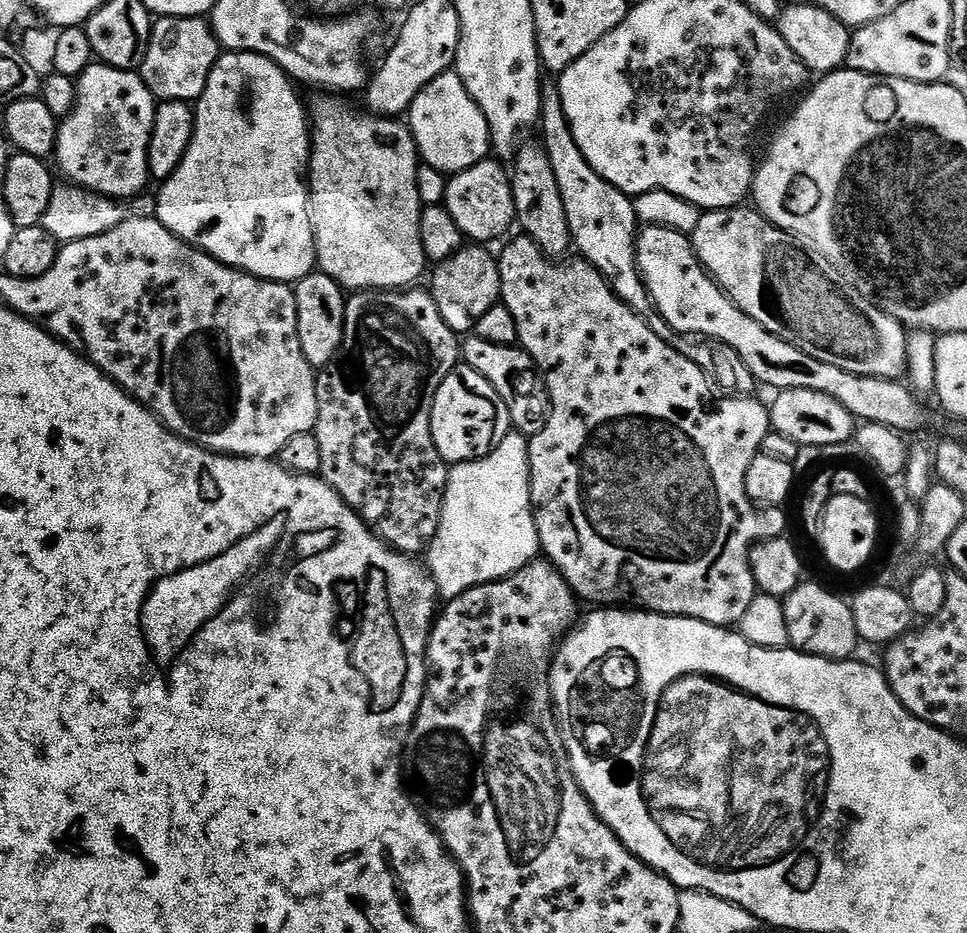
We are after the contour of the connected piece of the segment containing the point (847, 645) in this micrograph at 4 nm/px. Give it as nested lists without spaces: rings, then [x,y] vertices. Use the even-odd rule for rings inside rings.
[[[801,582],[784,601],[784,631],[786,640],[797,652],[821,656],[827,660],[846,660],[853,655],[860,635],[854,626],[852,605],[847,599],[835,596],[820,584]]]

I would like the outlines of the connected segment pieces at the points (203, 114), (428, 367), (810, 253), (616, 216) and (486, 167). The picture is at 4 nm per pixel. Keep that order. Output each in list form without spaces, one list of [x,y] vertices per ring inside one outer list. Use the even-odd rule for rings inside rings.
[[[225,51],[217,60],[214,67],[212,67],[212,73],[210,78],[206,82],[206,90],[200,95],[199,100],[195,101],[194,111],[196,113],[196,129],[192,135],[192,141],[190,146],[186,150],[186,154],[182,158],[182,162],[178,166],[178,170],[174,170],[174,174],[170,179],[163,181],[159,185],[160,193],[155,193],[154,199],[156,201],[156,214],[155,219],[162,222],[162,226],[166,226],[166,230],[170,230],[180,240],[185,240],[188,244],[191,244],[193,248],[200,248],[208,256],[214,257],[222,264],[228,265],[229,268],[239,268],[241,272],[249,272],[252,276],[257,276],[260,280],[278,280],[282,284],[291,285],[297,280],[306,278],[317,267],[316,262],[316,243],[314,242],[314,230],[312,229],[312,215],[308,209],[308,181],[306,179],[306,173],[308,171],[308,162],[310,159],[310,153],[312,150],[312,141],[310,139],[310,116],[306,111],[306,104],[300,101],[297,85],[288,77],[283,70],[276,65],[272,60],[267,60],[265,56],[253,56],[250,52],[230,52]]]
[[[420,290],[357,292],[347,297],[346,322],[344,323],[344,349],[336,355],[336,359],[332,361],[330,367],[327,370],[321,371],[316,377],[316,386],[320,394],[320,418],[314,429],[318,448],[321,451],[321,468],[319,475],[322,479],[326,481],[346,503],[358,509],[368,527],[371,528],[389,548],[395,548],[396,551],[407,554],[412,558],[419,557],[419,552],[420,555],[427,553],[428,545],[431,544],[433,538],[436,536],[436,531],[440,525],[442,502],[446,494],[446,486],[448,485],[448,468],[445,467],[444,459],[438,454],[438,450],[434,446],[434,438],[432,437],[434,394],[438,394],[438,386],[442,386],[446,374],[450,374],[458,367],[458,361],[462,356],[461,341],[458,339],[457,333],[452,332],[450,326],[446,326],[446,322],[442,322],[442,314],[438,314],[438,306],[434,302],[431,291],[416,291]],[[404,320],[412,320],[414,330],[423,332],[424,337],[427,337],[428,360],[416,360],[416,340],[412,340],[412,364],[420,364],[420,368],[388,368],[388,364],[392,364],[392,360],[384,360],[384,368],[364,368],[364,352],[368,352],[368,340],[372,340],[372,356],[384,356],[384,348],[376,348],[376,344],[384,344],[384,340],[388,340],[388,336],[392,336],[392,340],[400,340],[400,352],[404,352],[404,332],[408,332],[408,328],[404,328]]]
[[[737,206],[705,211],[691,232],[690,239],[705,272],[746,315],[766,326],[770,334],[788,340],[798,346],[798,350],[810,354],[810,358],[830,362],[830,366],[850,370],[850,374],[900,380],[907,373],[909,333],[904,325],[886,315],[875,303],[868,302],[865,308],[855,304],[836,286],[835,280],[839,281],[841,275],[835,264],[831,264],[817,248],[802,242],[800,237],[780,231],[755,207]],[[764,284],[772,291],[772,308],[763,305]]]
[[[545,83],[540,90],[540,122],[538,132],[544,135],[542,147],[548,155],[550,166],[554,170],[554,178],[558,178],[558,190],[562,190],[562,202],[566,206],[566,218],[572,231],[572,242],[577,252],[588,263],[604,275],[613,292],[626,306],[630,306],[639,316],[647,318],[650,330],[658,334],[674,350],[694,357],[701,368],[711,369],[712,360],[706,353],[696,353],[691,339],[685,338],[665,322],[662,317],[653,314],[652,299],[640,277],[636,265],[636,238],[638,221],[633,201],[627,194],[620,192],[610,182],[606,182],[591,168],[578,146],[574,142],[574,134],[570,130],[570,122],[566,118],[566,110],[562,106],[559,83]]]
[[[489,158],[455,173],[447,181],[448,189],[444,195],[443,207],[447,208],[450,218],[458,226],[461,237],[472,242],[496,240],[516,220],[516,207],[512,193],[509,173],[504,173],[505,165]]]

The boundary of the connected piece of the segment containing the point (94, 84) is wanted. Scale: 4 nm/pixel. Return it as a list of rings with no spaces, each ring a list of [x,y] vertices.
[[[93,62],[75,81],[76,104],[56,129],[55,167],[67,183],[107,196],[131,201],[150,184],[148,147],[154,130],[158,101],[139,71],[118,70]]]

